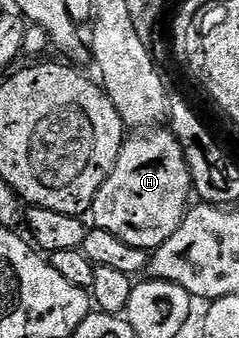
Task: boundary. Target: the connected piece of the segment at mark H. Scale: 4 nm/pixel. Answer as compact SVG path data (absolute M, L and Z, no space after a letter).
M162 129L139 130L123 142L120 157L88 212L89 218L94 218L94 227L116 233L120 241L147 253L176 233L192 199L190 166L184 149L173 131L158 130Z

